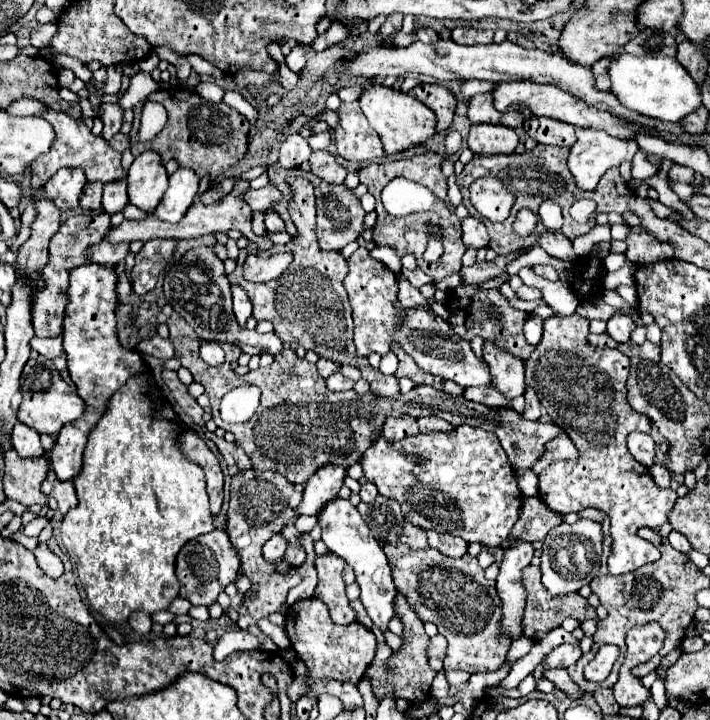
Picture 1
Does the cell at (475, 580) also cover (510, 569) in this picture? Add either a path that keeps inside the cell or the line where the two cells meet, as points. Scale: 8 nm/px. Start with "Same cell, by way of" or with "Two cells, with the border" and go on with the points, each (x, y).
Two cells, with the border (496, 581), (497, 594), (499, 595), (502, 604), (500, 619), (501, 632), (502, 635), (506, 637), (506, 639), (512, 641)

